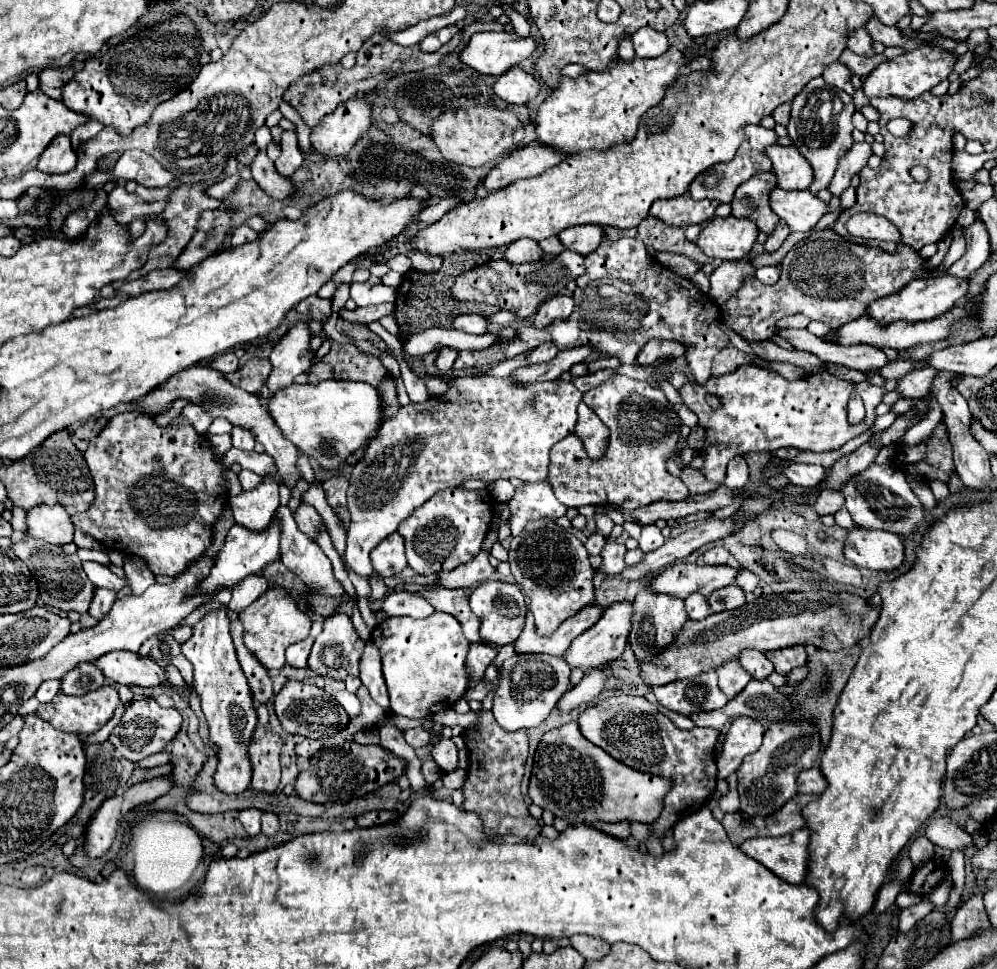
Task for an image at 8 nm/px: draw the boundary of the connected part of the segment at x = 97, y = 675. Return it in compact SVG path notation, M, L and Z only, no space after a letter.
M81 663L63 677L61 691L65 695L85 695L99 689L101 685L105 685L101 669L97 669L93 663Z

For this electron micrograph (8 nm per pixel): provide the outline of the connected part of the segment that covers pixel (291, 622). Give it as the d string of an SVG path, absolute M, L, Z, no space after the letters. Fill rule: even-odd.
M269 589L263 597L239 613L239 621L243 623L243 643L267 671L283 669L285 649L293 645L293 641L303 641L311 627L309 617L299 611L295 599L291 599L287 591L283 591L285 595L279 597L279 591L283 589Z

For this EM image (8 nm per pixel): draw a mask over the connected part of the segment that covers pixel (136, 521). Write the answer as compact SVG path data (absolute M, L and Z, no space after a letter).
M127 411L119 413L109 423L103 427L103 431L89 441L87 451L83 453L85 461L89 465L93 483L95 483L95 501L93 505L79 513L71 515L61 509L61 505L37 505L27 511L27 525L29 525L29 535L45 539L55 545L65 545L73 541L73 531L79 529L93 539L97 539L103 547L107 549L121 549L123 553L127 551L129 555L141 557L149 569L155 575L169 575L175 577L187 569L187 565L195 559L201 557L211 541L213 541L213 525L221 511L227 505L227 491L225 491L225 473L233 463L243 463L251 461L251 465L259 465L259 475L265 477L273 475L279 485L283 480L278 474L275 461L267 453L257 453L257 451L243 451L237 447L231 447L221 459L215 455L209 439L201 433L197 433L189 423L181 421L179 417L169 423L167 427L155 425L151 415L143 415L137 411Z

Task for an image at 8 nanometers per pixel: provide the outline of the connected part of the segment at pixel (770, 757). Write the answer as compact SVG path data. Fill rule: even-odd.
M775 723L769 731L765 731L763 745L755 753L749 753L737 769L741 811L745 811L747 815L769 815L783 807L793 795L797 795L797 775L803 769L813 767L817 757L819 733L813 723Z

